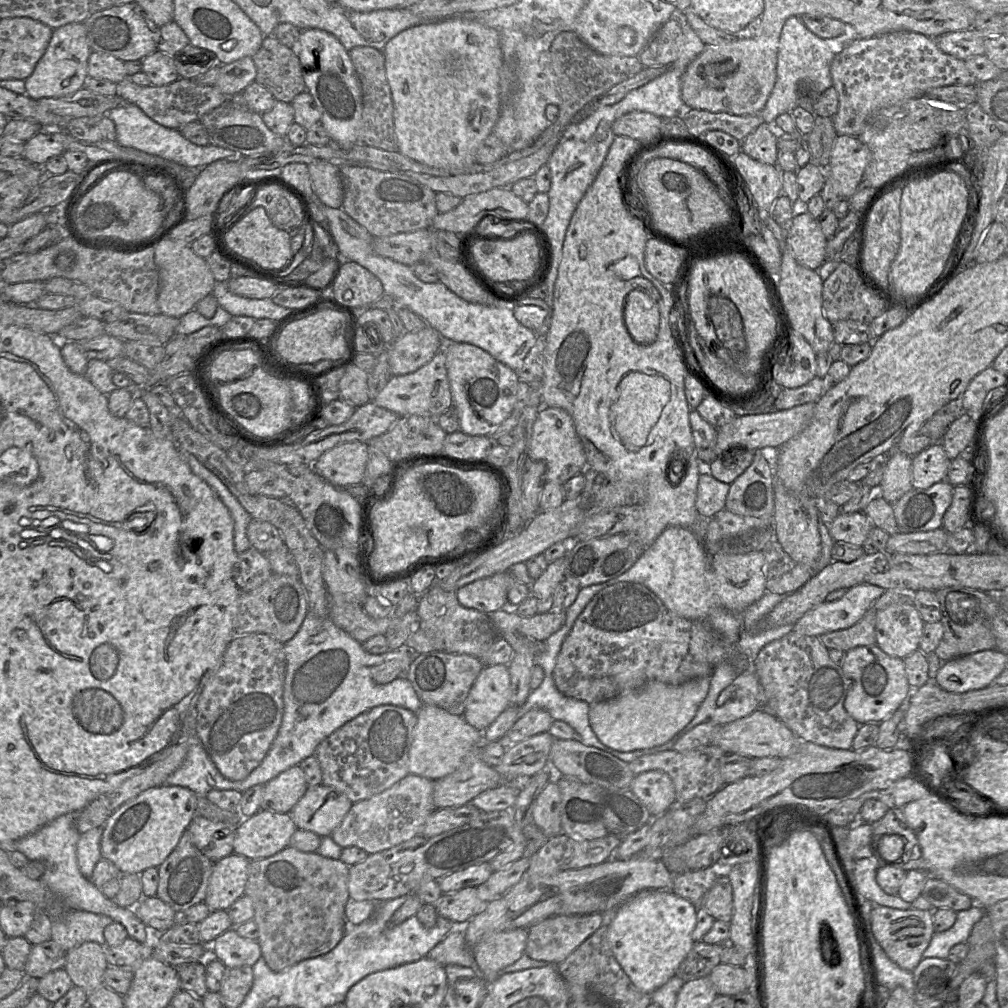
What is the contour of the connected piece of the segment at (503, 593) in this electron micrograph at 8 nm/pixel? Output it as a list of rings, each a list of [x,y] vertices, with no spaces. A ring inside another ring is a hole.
[[[508,572],[473,581],[456,591],[459,603],[483,613],[492,613],[509,607],[507,592],[515,580]]]

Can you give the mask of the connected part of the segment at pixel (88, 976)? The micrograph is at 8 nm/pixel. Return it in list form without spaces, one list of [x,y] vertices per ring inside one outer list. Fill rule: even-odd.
[[[85,942],[66,952],[64,969],[75,986],[87,993],[104,986],[104,973],[109,967],[106,947],[96,942]]]

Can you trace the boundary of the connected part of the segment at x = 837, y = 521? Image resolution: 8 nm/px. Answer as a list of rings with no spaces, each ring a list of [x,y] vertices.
[[[863,512],[839,513],[829,526],[829,533],[835,542],[852,546],[864,546],[873,524]]]

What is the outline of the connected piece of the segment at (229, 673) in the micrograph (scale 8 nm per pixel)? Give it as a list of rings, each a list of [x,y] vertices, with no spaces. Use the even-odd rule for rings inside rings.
[[[264,633],[236,635],[229,643],[222,662],[204,686],[196,702],[196,731],[219,772],[227,779],[241,781],[261,763],[280,729],[283,714],[283,686],[286,676],[284,644]]]

